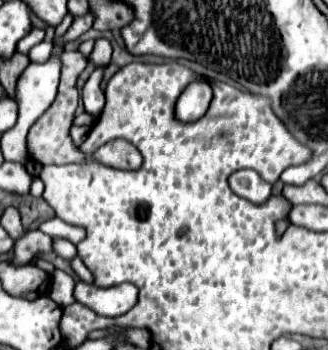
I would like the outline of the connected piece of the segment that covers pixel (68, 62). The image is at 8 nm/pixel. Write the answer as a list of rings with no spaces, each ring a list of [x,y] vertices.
[[[64,51],[62,56],[62,78],[60,78],[60,88],[58,88],[58,96],[52,102],[52,106],[44,112],[44,116],[40,120],[36,120],[34,128],[28,132],[28,154],[30,158],[34,158],[40,164],[66,164],[66,162],[82,162],[86,158],[86,154],[82,154],[70,136],[70,128],[72,128],[74,120],[74,110],[77,109],[80,92],[76,88],[76,80],[78,74],[88,66],[89,61],[79,51]]]

